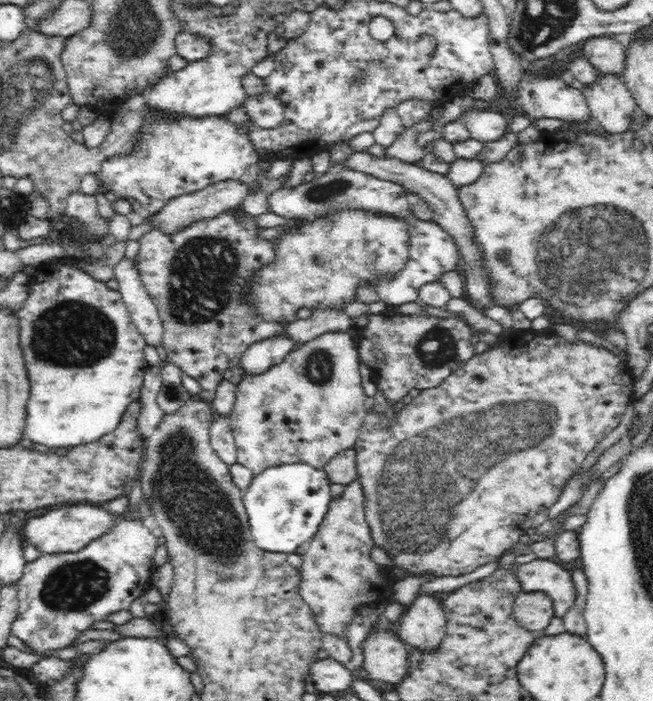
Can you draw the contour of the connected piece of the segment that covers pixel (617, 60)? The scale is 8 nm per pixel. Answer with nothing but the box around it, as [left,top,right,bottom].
[582,37,625,74]

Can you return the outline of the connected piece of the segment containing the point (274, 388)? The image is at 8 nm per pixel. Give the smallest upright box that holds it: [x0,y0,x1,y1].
[228,332,367,475]

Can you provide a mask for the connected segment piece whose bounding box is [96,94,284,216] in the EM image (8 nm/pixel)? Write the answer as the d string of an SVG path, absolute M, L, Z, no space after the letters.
M248 96L243 104L247 121L243 125L238 125L230 118L224 117L196 117L184 113L164 113L160 109L152 109L150 105L142 105L140 118L142 126L138 134L131 137L132 144L130 150L118 153L102 161L102 166L96 174L97 178L104 184L104 188L113 192L117 198L136 200L146 210L146 215L158 215L171 201L192 192L206 189L211 184L224 180L240 180L253 184L257 181L258 160L260 156L254 148L254 143L250 139L250 132L255 129L274 130L284 121L284 109L280 100L274 96Z

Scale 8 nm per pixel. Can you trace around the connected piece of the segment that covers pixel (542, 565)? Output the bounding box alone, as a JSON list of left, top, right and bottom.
[512,559,576,619]

